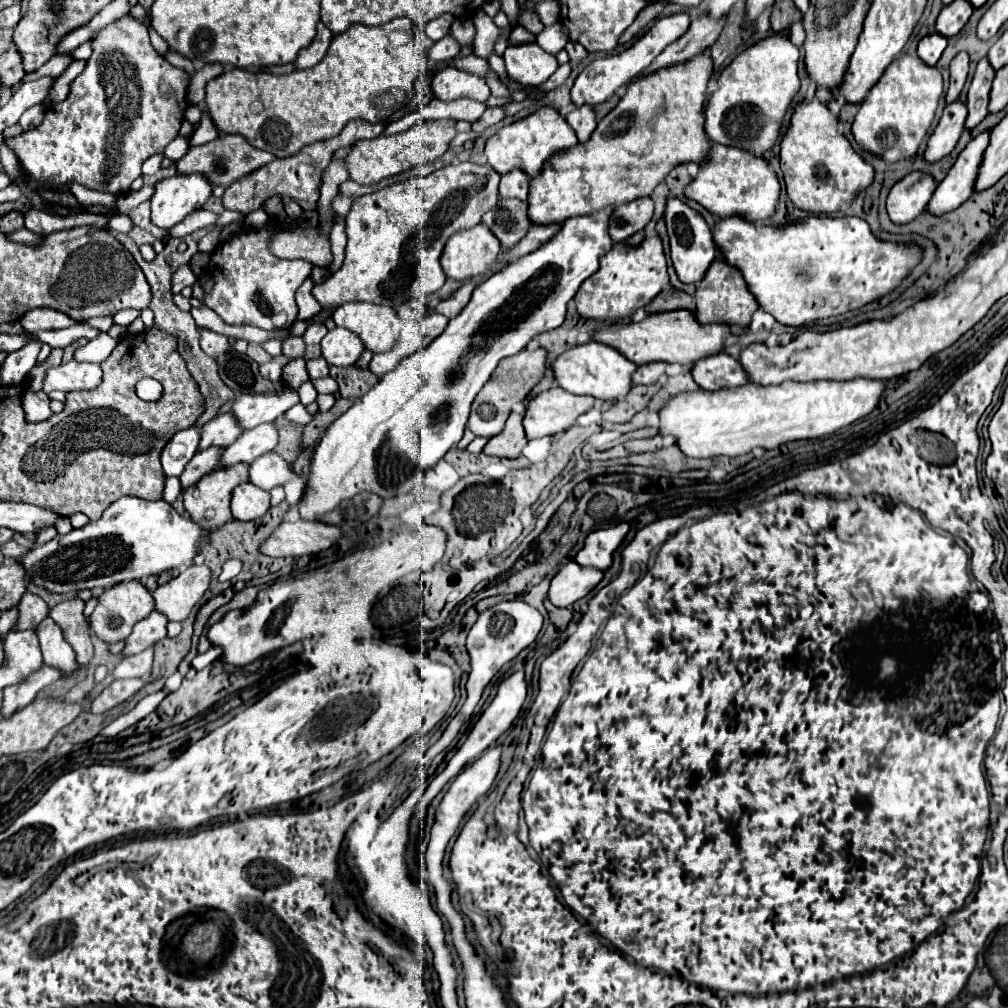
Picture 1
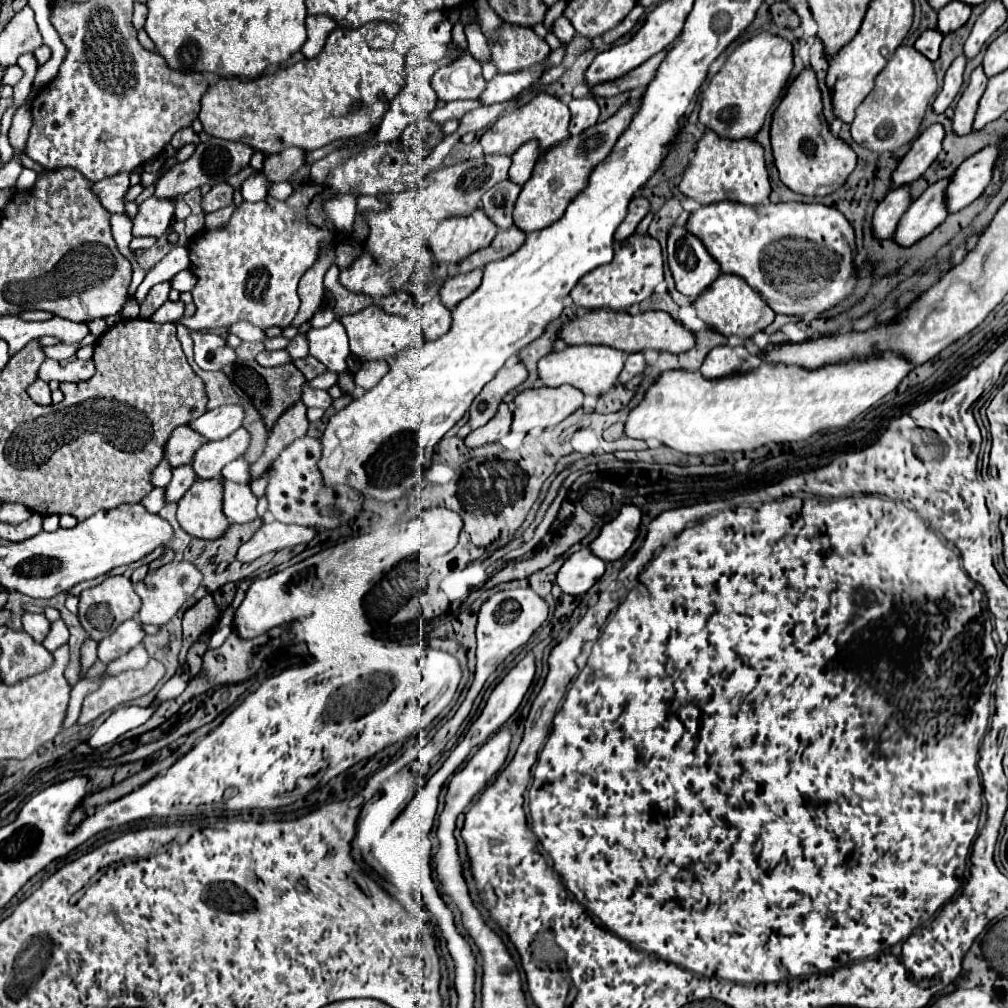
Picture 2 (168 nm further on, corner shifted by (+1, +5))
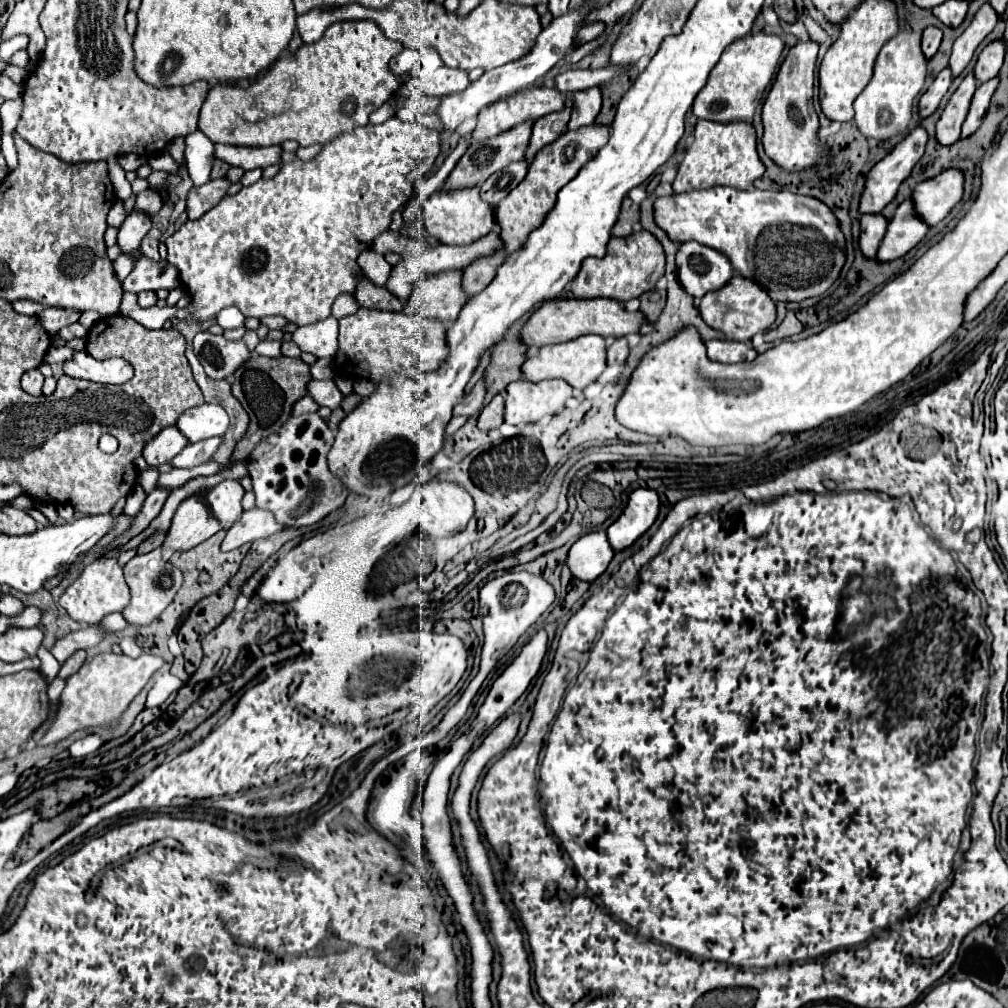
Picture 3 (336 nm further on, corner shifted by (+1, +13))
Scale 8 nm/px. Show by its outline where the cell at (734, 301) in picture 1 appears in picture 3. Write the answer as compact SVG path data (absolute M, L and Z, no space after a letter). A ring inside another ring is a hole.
M736 275L728 281L728 285L724 285L724 289L712 291L712 293L702 297L700 315L704 317L704 321L712 329L724 333L728 339L746 343L756 333L762 333L768 327L772 327L772 323L776 321L776 305L762 287L758 287L750 279L744 279L744 277Z

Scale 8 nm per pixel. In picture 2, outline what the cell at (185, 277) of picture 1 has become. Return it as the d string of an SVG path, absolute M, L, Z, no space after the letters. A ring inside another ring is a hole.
M162 281L158 285L154 285L148 293L148 297L144 299L144 303L140 305L140 317L150 317L164 301L168 301L168 293L170 293L170 281Z

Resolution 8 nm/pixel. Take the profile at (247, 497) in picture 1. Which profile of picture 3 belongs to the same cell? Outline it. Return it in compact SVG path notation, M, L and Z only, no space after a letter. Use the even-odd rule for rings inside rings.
M230 479L218 483L212 491L208 491L206 505L208 505L212 517L220 521L222 529L228 529L232 525L232 519L236 519L236 515L240 515L242 495L244 495L242 485L238 481L230 481Z

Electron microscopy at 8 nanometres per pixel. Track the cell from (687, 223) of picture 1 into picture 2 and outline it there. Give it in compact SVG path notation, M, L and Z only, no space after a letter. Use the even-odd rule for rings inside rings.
M686 223L672 225L668 231L668 265L676 289L690 299L696 299L720 275L718 263L702 239L686 229Z

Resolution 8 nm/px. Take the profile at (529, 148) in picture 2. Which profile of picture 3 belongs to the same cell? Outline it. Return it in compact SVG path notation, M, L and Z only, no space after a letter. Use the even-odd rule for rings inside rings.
M568 93L566 95L566 107L562 111L554 111L552 115L544 115L544 119L538 119L534 123L532 137L530 137L530 147L526 151L526 161L528 163L534 159L538 149L552 143L556 137L560 137L568 129L572 105L574 105L574 97L572 97L572 93Z

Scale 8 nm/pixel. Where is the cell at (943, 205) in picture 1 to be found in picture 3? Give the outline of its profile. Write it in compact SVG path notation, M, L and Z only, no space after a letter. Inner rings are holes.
M906 199L898 205L894 217L888 223L888 231L878 247L876 261L886 263L906 255L912 247L916 247L922 241L926 231L926 223L916 215L912 201Z

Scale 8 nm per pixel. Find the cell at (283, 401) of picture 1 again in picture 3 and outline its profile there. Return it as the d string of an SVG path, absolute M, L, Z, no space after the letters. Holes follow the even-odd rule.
M204 403L180 415L176 427L188 439L188 443L198 443L202 439L224 435L228 429L228 415L220 405Z

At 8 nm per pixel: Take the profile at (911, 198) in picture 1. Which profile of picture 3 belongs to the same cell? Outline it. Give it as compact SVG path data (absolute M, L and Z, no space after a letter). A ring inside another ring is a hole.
M862 215L860 217L860 251L866 259L874 259L878 245L886 233L888 221L882 215Z

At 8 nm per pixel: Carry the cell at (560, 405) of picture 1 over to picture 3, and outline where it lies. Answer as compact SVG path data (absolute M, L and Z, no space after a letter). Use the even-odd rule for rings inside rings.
M518 379L510 383L506 391L504 423L508 425L536 423L544 415L562 409L566 399L572 397L572 387L560 379L546 379L538 383Z

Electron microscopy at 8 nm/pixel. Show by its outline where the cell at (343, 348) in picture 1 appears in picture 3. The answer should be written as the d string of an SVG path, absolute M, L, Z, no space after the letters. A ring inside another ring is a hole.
M328 317L324 321L298 327L292 333L292 341L300 347L300 351L312 353L318 359L332 359L338 347L338 321L334 317Z

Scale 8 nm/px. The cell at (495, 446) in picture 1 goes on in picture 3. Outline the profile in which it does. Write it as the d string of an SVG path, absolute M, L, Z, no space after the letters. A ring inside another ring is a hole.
M496 395L480 413L478 417L478 425L482 427L482 431L490 431L496 429L504 423L504 397Z

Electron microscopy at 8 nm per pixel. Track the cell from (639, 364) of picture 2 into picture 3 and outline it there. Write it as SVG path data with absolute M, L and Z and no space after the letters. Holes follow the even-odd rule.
M624 337L620 339L614 339L608 349L606 349L606 361L608 365L624 365L626 363L626 357L628 357L628 343Z

